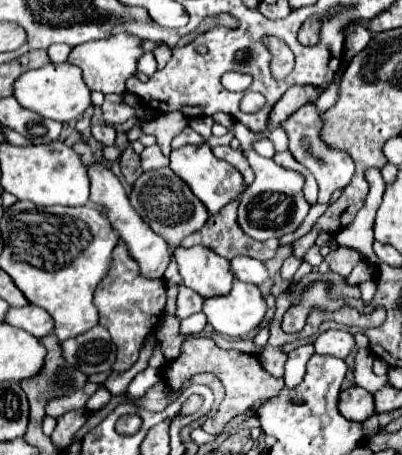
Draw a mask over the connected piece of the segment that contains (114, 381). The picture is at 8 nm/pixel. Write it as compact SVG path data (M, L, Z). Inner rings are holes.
M152 334L152 336L148 336L146 346L142 348L138 362L136 362L136 364L134 364L130 370L126 370L126 372L112 372L112 374L109 375L107 380L104 382L104 386L110 392L110 394L112 394L112 396L122 396L122 394L126 392L128 384L132 382L132 378L134 378L138 372L142 372L142 370L148 366L148 358L150 358L150 354L152 354L154 340L156 340L156 338L154 338L154 334Z

